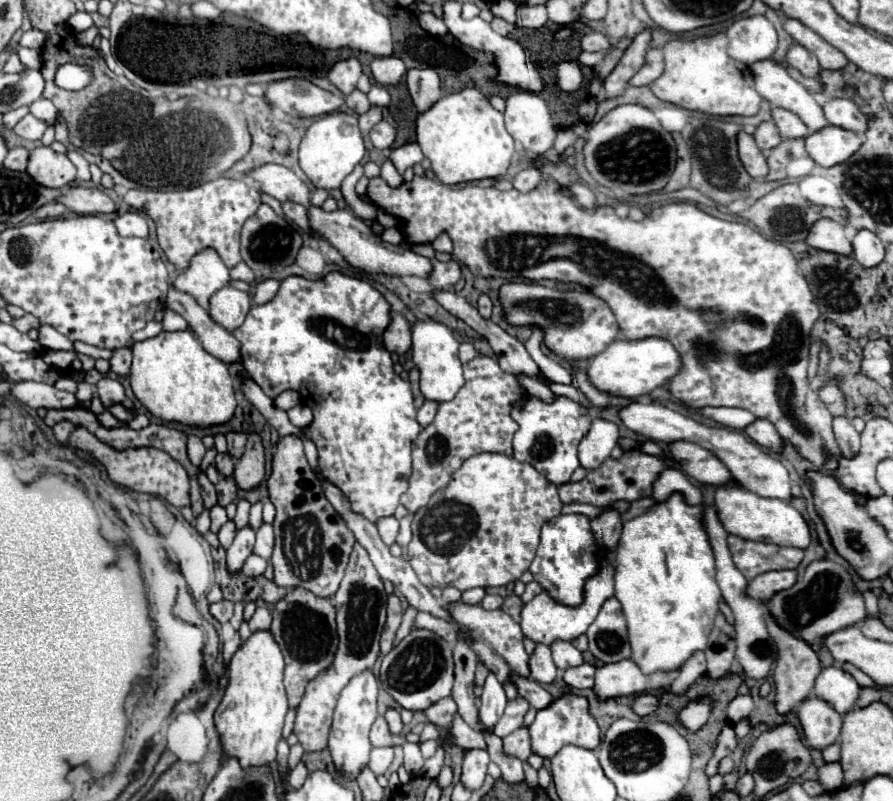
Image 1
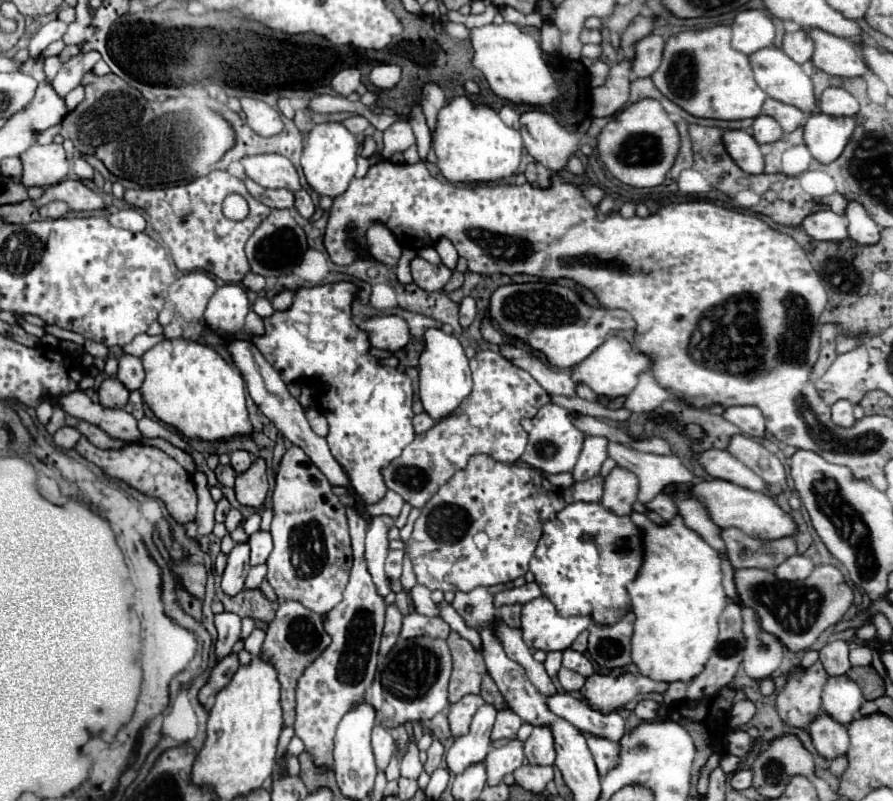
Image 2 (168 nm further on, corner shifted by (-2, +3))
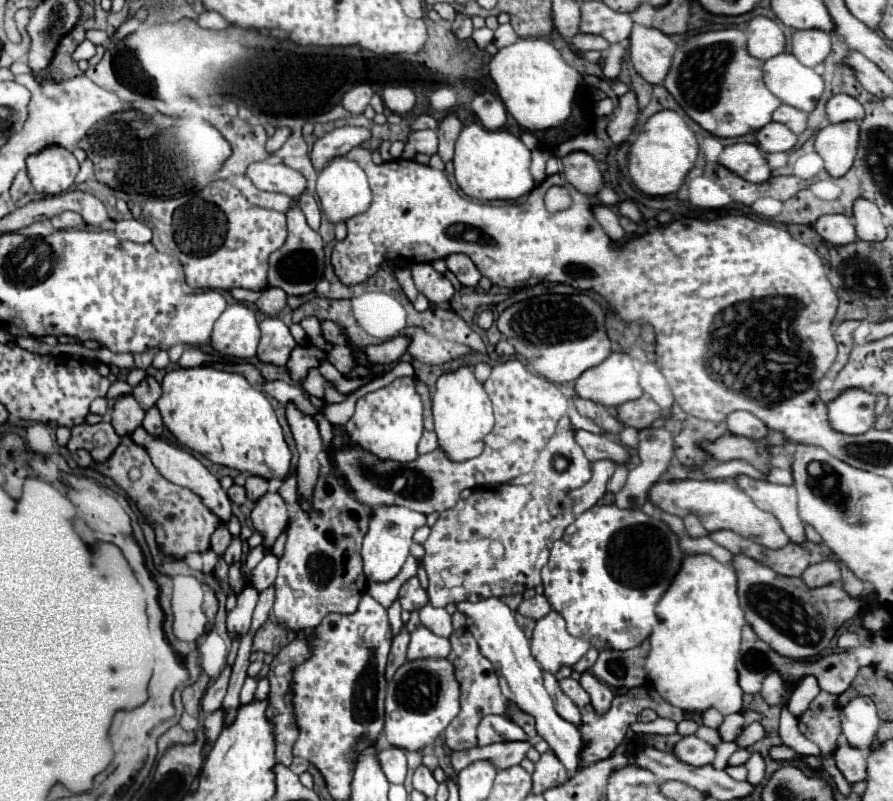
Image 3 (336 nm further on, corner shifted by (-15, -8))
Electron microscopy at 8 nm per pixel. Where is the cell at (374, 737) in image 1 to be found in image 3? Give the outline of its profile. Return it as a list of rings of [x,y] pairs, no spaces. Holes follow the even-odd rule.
[[[401,748],[379,750],[377,760],[391,784],[403,784],[405,774],[407,774],[407,760],[405,760],[405,752]]]

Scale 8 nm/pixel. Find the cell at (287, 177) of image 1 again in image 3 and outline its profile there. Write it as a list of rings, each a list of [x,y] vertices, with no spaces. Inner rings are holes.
[[[267,160],[251,164],[245,174],[259,190],[281,192],[291,198],[297,198],[299,194],[303,194],[307,186],[305,178],[297,170],[287,168],[285,164],[269,164]]]

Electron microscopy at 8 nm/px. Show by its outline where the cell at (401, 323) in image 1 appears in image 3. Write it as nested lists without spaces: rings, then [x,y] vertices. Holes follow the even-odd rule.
[[[397,336],[397,338],[383,342],[383,344],[367,346],[365,354],[371,364],[391,364],[391,362],[397,362],[405,354],[407,344],[409,344],[407,336]]]

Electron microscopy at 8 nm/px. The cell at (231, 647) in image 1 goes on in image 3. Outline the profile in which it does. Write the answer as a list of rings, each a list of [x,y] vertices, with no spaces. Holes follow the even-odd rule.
[[[223,710],[207,714],[203,726],[205,726],[205,738],[207,738],[207,744],[203,746],[203,756],[205,756],[209,752],[209,748],[211,748],[211,744],[219,738],[219,734],[223,730]]]

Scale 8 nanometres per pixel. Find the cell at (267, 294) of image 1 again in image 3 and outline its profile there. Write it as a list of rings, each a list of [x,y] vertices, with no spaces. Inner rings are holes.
[[[305,318],[303,322],[301,322],[301,326],[305,328],[305,332],[307,332],[307,336],[311,338],[311,342],[321,350],[321,352],[329,352],[331,350],[331,342],[327,342],[325,338],[323,338],[323,332],[321,332],[321,324],[319,324],[319,320],[317,318]]]

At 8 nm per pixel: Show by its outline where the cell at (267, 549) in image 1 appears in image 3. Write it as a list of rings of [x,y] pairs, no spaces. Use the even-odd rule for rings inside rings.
[[[267,554],[253,570],[247,570],[247,572],[243,572],[243,578],[245,578],[245,582],[249,584],[251,582],[251,586],[255,588],[255,590],[265,590],[265,588],[269,588],[269,586],[273,586],[273,582],[275,582],[275,578],[277,578],[277,556],[275,554]]]

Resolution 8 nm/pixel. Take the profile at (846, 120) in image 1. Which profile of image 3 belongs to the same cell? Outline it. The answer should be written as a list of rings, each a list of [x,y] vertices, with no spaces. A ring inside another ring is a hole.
[[[837,94],[827,102],[827,118],[829,122],[845,122],[845,120],[861,120],[865,116],[863,106],[847,94]]]

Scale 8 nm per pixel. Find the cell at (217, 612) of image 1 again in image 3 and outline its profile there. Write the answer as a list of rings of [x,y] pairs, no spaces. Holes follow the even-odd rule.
[[[225,666],[225,670],[221,672],[221,676],[207,688],[203,700],[201,700],[201,708],[205,714],[211,714],[215,710],[221,708],[223,704],[223,696],[227,692],[227,684],[229,684],[229,676],[231,676],[231,666]]]

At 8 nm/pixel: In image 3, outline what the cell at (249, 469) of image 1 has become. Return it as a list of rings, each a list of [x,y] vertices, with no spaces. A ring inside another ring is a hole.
[[[267,492],[255,502],[251,522],[257,532],[263,534],[263,550],[271,552],[277,536],[287,528],[287,506],[277,492]]]

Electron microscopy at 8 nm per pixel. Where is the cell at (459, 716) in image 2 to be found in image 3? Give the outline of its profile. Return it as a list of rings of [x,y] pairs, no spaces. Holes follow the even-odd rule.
[[[485,716],[477,730],[479,746],[507,742],[507,740],[529,740],[527,734],[509,718],[503,716]]]

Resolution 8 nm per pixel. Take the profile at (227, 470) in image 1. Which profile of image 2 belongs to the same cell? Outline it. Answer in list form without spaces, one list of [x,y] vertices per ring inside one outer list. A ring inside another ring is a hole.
[[[218,465],[214,469],[218,481],[224,485],[224,487],[234,487],[234,479],[236,479],[236,471],[230,467],[230,465]]]

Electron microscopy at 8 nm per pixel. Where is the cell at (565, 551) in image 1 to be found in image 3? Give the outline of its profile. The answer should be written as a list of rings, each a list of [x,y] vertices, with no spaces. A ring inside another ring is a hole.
[[[615,504],[593,506],[585,510],[563,536],[555,540],[547,566],[541,570],[545,598],[551,608],[567,622],[567,632],[589,640],[597,650],[627,650],[649,638],[651,628],[659,622],[655,606],[667,592],[673,576],[679,572],[683,552],[677,534],[659,518],[651,518],[641,510],[621,510]]]

